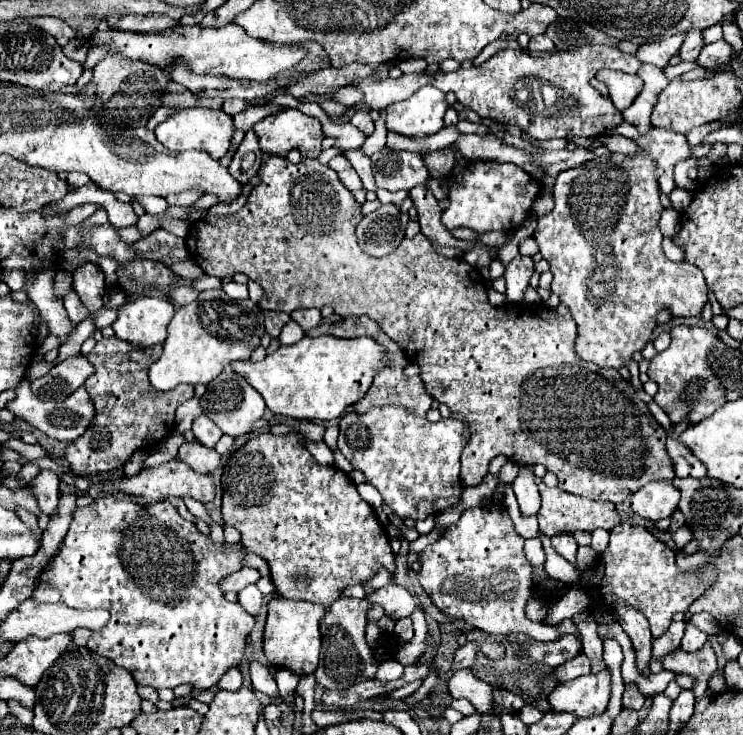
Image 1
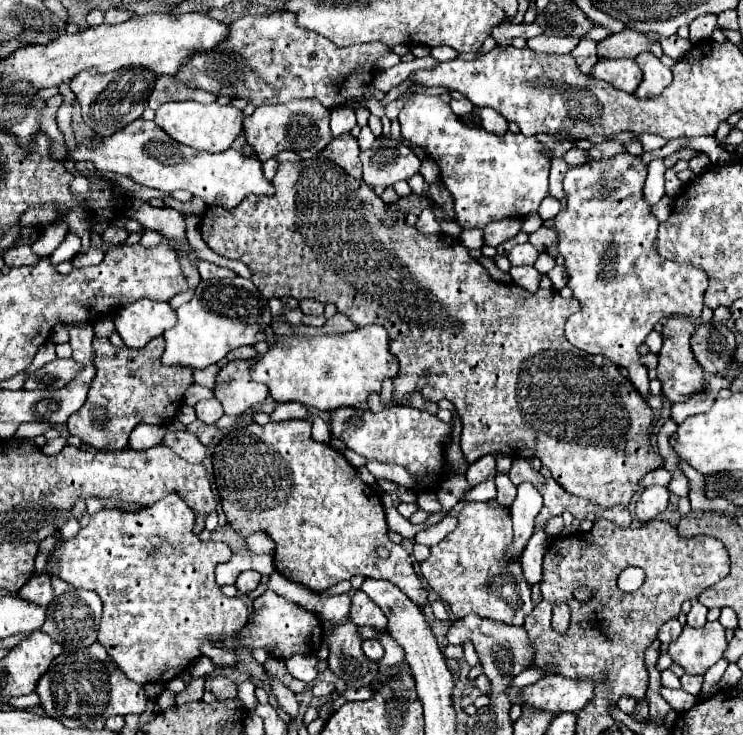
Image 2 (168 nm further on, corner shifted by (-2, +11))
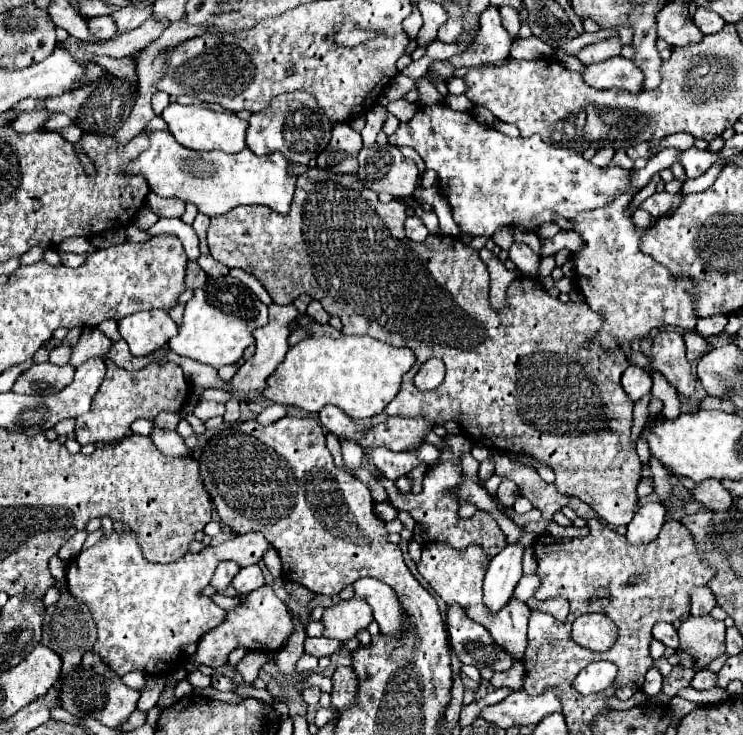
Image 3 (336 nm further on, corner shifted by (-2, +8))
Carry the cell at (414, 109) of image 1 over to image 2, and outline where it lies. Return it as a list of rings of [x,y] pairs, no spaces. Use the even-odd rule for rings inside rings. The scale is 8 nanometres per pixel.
[[[417,92],[415,98],[401,110],[399,122],[401,122],[403,138],[423,148],[427,156],[437,162],[441,170],[441,180],[455,200],[457,222],[465,230],[485,228],[493,220],[529,216],[531,212],[537,212],[541,200],[549,194],[547,178],[549,178],[551,158],[543,154],[545,148],[535,136],[523,136],[513,132],[507,132],[505,136],[489,134],[481,126],[471,126],[465,120],[461,120],[457,114],[453,114],[449,104],[445,104],[439,96],[429,96],[423,92]]]

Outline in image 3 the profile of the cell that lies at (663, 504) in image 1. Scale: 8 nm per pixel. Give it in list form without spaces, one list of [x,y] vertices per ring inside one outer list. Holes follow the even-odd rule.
[[[661,501],[645,503],[635,511],[633,521],[627,525],[625,537],[631,543],[649,543],[651,539],[655,539],[655,535],[659,535],[661,525],[665,523],[665,513],[667,511]]]

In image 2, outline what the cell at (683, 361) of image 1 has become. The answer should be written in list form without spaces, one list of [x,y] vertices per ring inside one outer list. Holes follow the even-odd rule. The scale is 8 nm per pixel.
[[[675,316],[675,318],[669,318],[663,326],[663,348],[659,352],[659,366],[657,366],[657,378],[663,386],[663,396],[667,396],[673,404],[675,402],[683,402],[687,400],[691,394],[697,394],[703,390],[703,368],[701,364],[693,358],[693,352],[691,352],[691,346],[689,346],[689,340],[691,340],[691,334],[695,332],[695,326],[689,322],[689,318],[683,318],[683,316]]]

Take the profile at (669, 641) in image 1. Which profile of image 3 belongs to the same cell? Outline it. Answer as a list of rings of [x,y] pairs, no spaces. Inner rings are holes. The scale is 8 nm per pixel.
[[[657,623],[653,627],[653,637],[661,643],[665,643],[667,647],[673,647],[677,649],[679,645],[679,637],[677,637],[677,629],[671,625],[671,623]]]

